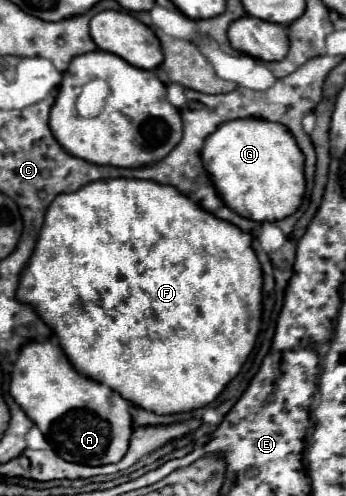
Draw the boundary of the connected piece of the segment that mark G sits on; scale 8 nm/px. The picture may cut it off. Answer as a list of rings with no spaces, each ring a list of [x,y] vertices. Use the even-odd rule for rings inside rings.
[[[234,119],[208,135],[202,163],[222,201],[238,215],[252,221],[280,221],[292,215],[304,197],[304,153],[282,123],[266,119]]]

